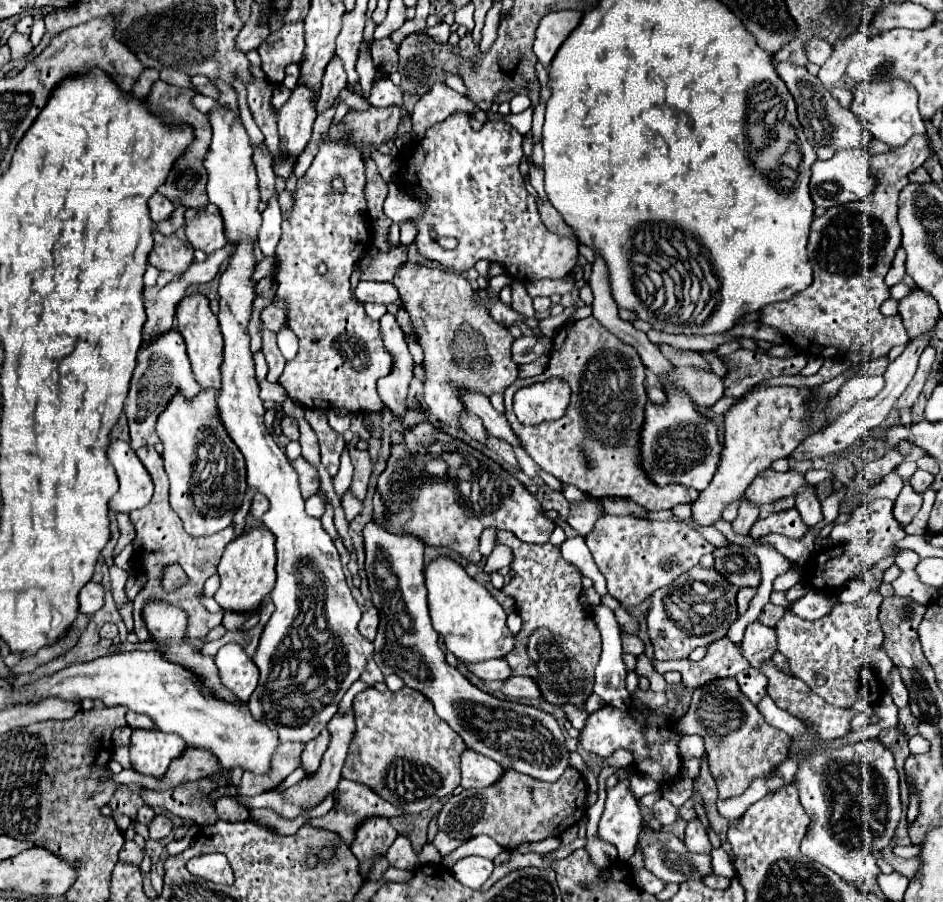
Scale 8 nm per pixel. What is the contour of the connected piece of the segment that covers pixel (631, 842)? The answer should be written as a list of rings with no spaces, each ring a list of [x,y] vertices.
[[[628,780],[608,790],[604,814],[598,822],[598,836],[618,848],[618,856],[626,862],[634,854],[638,834],[642,830],[642,814],[636,798],[628,790]]]

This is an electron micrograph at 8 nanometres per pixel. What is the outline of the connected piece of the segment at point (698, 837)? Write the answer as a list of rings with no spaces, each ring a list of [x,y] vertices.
[[[690,820],[686,826],[686,838],[684,838],[684,846],[688,848],[688,852],[696,852],[696,854],[710,854],[712,844],[708,840],[706,830],[702,828],[702,824],[698,820]]]

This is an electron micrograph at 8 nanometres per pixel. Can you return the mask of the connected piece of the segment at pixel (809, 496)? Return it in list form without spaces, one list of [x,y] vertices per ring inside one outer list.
[[[812,486],[804,488],[802,492],[798,492],[798,496],[796,496],[796,508],[798,508],[802,520],[804,520],[810,528],[816,526],[818,522],[822,522],[822,518],[824,518],[824,516],[822,516],[822,510],[820,510],[820,502],[818,502],[816,492],[814,492]]]

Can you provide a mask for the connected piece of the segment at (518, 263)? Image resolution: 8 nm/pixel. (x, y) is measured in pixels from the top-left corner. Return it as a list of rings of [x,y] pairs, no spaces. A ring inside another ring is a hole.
[[[454,112],[444,122],[430,126],[426,134],[416,142],[416,164],[408,164],[408,160],[404,160],[404,176],[398,176],[402,184],[418,186],[426,192],[426,200],[420,200],[420,218],[408,222],[418,230],[414,240],[418,254],[428,260],[440,262],[444,268],[454,272],[468,272],[478,260],[486,258],[508,268],[506,272],[512,276],[512,280],[524,284],[530,280],[568,276],[576,264],[578,240],[556,236],[542,224],[536,198],[528,194],[518,170],[522,156],[522,136],[508,122],[488,120],[480,130],[474,130],[468,122],[468,114]],[[430,226],[436,226],[438,238],[456,238],[458,246],[454,250],[442,248],[438,240],[430,236]]]

